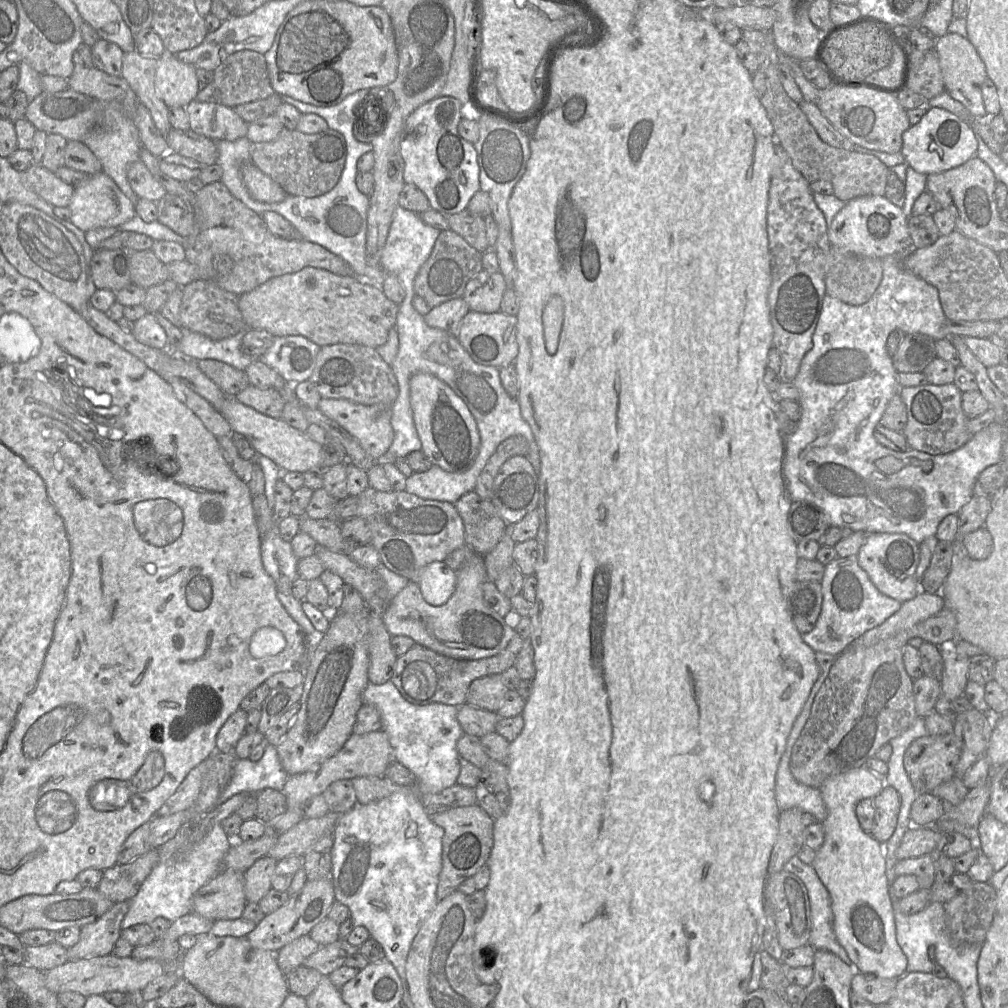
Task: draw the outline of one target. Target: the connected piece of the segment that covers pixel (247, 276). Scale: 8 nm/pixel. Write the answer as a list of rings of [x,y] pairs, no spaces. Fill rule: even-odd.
[[[221,181],[207,184],[196,192],[194,208],[197,232],[193,238],[187,239],[185,245],[186,260],[200,268],[202,279],[214,280],[222,289],[237,296],[254,290],[273,277],[296,273],[305,267],[325,269],[340,276],[354,276],[352,268],[346,261],[323,246],[303,240],[300,237],[283,239],[273,235],[267,228],[262,216],[235,198]],[[217,254],[227,254],[234,262],[232,270],[225,276],[219,277],[214,267],[213,258]]]

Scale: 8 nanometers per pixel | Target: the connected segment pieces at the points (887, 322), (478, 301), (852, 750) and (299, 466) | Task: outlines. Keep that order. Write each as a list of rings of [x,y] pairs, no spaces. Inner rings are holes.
[[[893,255],[881,259],[882,280],[865,304],[849,305],[826,293],[813,335],[813,346],[804,356],[798,374],[791,381],[800,391],[802,413],[796,431],[786,437],[783,474],[790,499],[805,501],[818,508],[829,527],[867,534],[902,533],[920,544],[926,538],[935,536],[940,522],[949,514],[958,514],[972,498],[979,474],[1000,462],[1007,429],[1005,425],[993,422],[974,434],[959,449],[940,455],[930,455],[915,449],[898,452],[876,441],[874,431],[889,401],[901,389],[897,382],[898,372],[886,347],[890,333],[899,330],[905,335],[924,334],[935,341],[946,338],[947,318],[937,289],[906,270],[902,260],[902,257]],[[888,456],[903,462],[900,471],[884,474],[877,469],[876,462]]]
[[[482,270],[468,281],[462,298],[471,311],[494,313],[500,311],[508,287],[509,284],[500,271]]]
[[[944,607],[935,615],[895,636],[870,647],[847,647],[834,664],[812,704],[810,716],[793,747],[790,769],[801,784],[819,788],[829,777],[864,767],[869,758],[891,739],[907,730],[918,717],[913,693],[913,679],[906,672],[903,648],[911,638],[919,637],[935,645],[949,644],[957,638],[954,612]]]
[[[226,397],[218,410],[230,424],[232,434],[245,436],[258,455],[271,459],[282,472],[304,473],[309,470],[323,469],[321,468],[322,445],[311,440],[305,432],[291,427],[282,419],[266,416],[232,397]]]

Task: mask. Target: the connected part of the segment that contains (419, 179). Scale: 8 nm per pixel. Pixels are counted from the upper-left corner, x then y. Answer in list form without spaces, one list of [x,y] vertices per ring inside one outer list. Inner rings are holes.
[[[438,96],[408,116],[399,143],[404,160],[404,182],[421,190],[429,201],[430,209],[445,216],[467,209],[470,199],[480,190],[476,148],[458,132],[459,122],[466,113],[466,105],[456,98]]]

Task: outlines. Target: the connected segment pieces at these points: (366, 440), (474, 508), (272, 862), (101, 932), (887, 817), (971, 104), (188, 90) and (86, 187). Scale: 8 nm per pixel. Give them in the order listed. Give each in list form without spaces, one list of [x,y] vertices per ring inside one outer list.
[[[321,399],[318,409],[348,431],[361,445],[363,450],[377,462],[384,460],[390,448],[394,431],[391,426],[392,406],[383,404],[362,405],[346,399]]]
[[[473,490],[462,495],[454,505],[463,521],[465,544],[481,556],[490,552],[507,526],[490,499],[481,498]]]
[[[265,855],[244,873],[244,892],[247,902],[258,903],[272,888],[272,877],[278,861]]]
[[[129,901],[114,903],[96,921],[81,927],[78,942],[67,949],[68,961],[111,954],[121,935],[121,923],[129,909]]]
[[[886,785],[873,800],[876,813],[871,835],[879,843],[885,844],[892,837],[897,826],[900,796],[895,788]]]
[[[947,33],[936,39],[934,50],[939,59],[945,91],[962,103],[973,118],[985,116],[987,112],[982,97],[982,85],[989,77],[976,48],[968,38],[956,33]]]
[[[171,53],[158,58],[155,87],[168,108],[185,108],[196,99],[203,86],[197,79],[193,65],[178,60]]]
[[[103,172],[90,176],[85,182],[74,187],[68,208],[71,212],[70,221],[84,232],[96,228],[119,228],[136,215],[135,202],[131,201]]]

